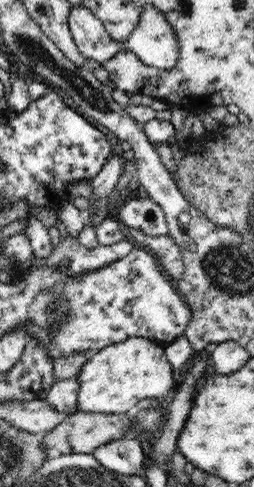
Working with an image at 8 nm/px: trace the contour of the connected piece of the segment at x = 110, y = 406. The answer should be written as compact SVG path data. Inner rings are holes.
M132 337L90 353L76 375L79 383L77 407L84 413L132 413L140 400L169 399L176 389L175 372L165 354L165 345L158 345L145 337Z

